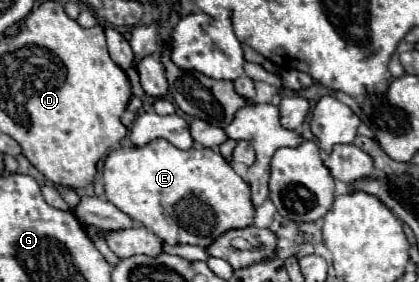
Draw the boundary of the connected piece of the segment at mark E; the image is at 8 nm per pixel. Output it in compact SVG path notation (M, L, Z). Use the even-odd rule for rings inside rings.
M156 139L146 147L124 145L112 151L104 161L102 181L104 193L110 203L130 215L134 221L140 221L146 229L156 233L168 245L186 243L208 249L208 243L224 235L224 231L250 227L256 215L256 205L252 201L248 183L232 169L232 165L218 151L212 151L208 147L192 147L188 151L182 151L166 139Z

